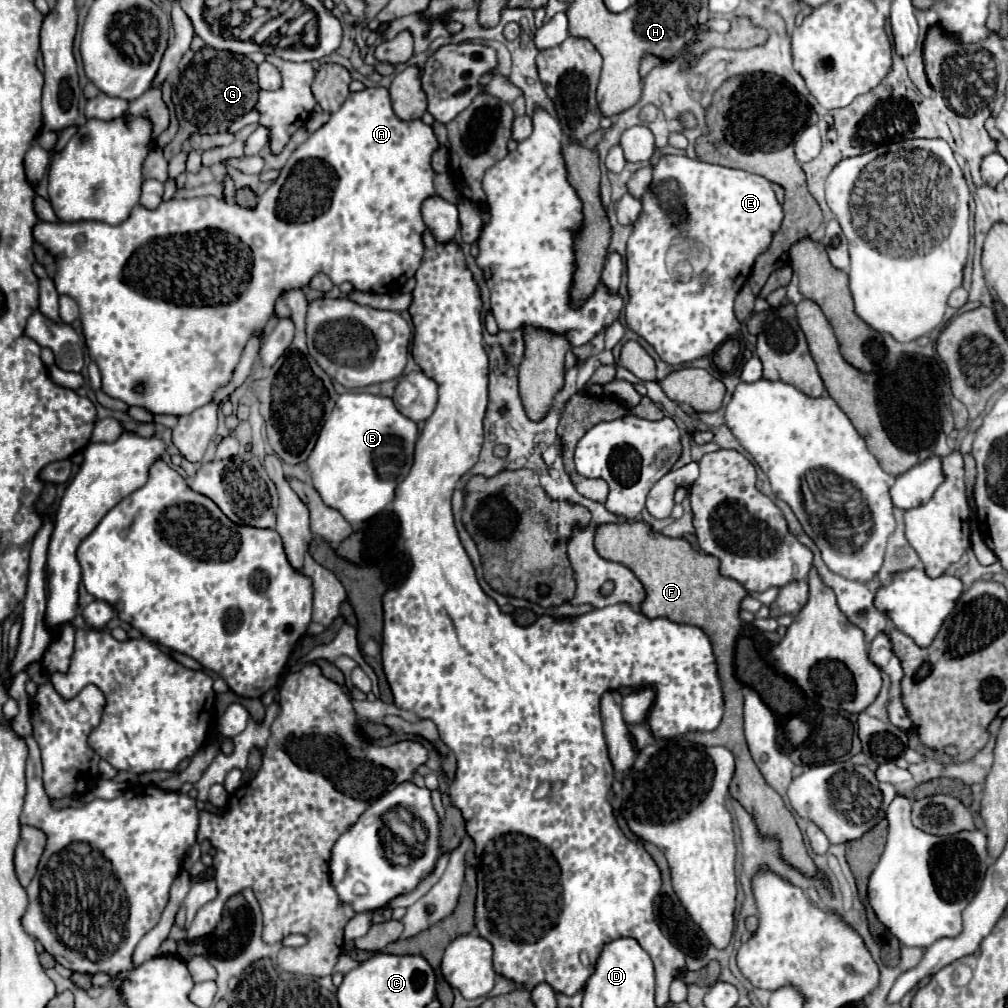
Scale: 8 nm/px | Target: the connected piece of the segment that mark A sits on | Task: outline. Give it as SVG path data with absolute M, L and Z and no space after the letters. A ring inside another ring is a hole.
M384 87L362 89L358 93L350 93L346 103L336 113L330 115L328 123L322 125L316 133L312 133L308 141L292 153L292 157L280 171L280 177L272 183L272 187L264 191L264 195L258 199L258 207L254 209L240 207L234 201L222 201L216 197L194 197L194 199L170 199L166 203L160 203L158 209L146 209L142 205L136 205L130 217L120 225L108 225L100 221L78 221L78 223L44 223L42 221L38 223L34 227L34 239L42 243L58 259L58 271L54 277L54 285L58 293L66 293L74 297L80 305L82 335L86 339L90 359L94 359L100 367L102 391L114 399L124 401L126 405L144 407L150 413L176 415L176 417L188 415L194 409L206 405L206 401L210 401L210 397L214 397L214 393L222 389L222 385L230 383L230 377L234 375L234 369L240 361L246 341L250 341L254 333L266 327L266 321L274 313L274 301L284 289L304 287L310 283L314 273L322 271L332 279L334 285L350 281L354 289L358 291L388 293L388 295L396 293L410 277L414 277L422 261L422 255L424 255L422 233L426 225L420 215L420 205L426 197L434 193L434 185L432 185L434 171L430 167L430 157L436 147L438 147L438 141L436 141L432 127L424 125L422 121L404 123L394 115L388 89ZM78 237L82 237L84 241L80 243ZM140 381L148 385L148 391L142 395L134 393L134 387Z

